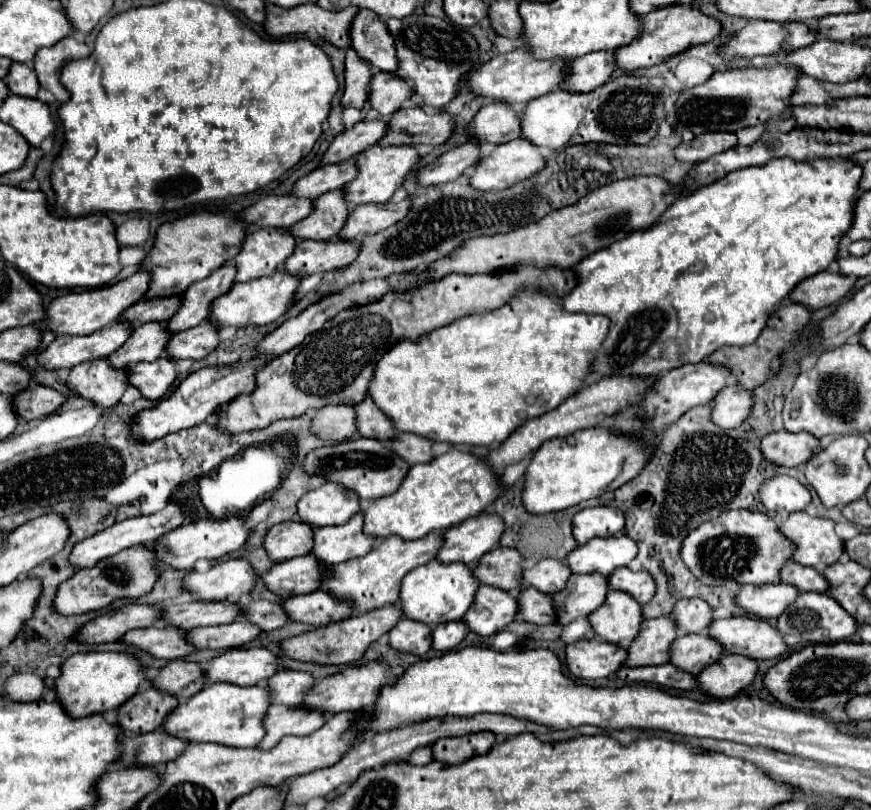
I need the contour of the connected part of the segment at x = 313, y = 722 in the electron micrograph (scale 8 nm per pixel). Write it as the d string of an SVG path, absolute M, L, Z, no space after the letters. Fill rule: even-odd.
M272 704L268 708L268 714L264 716L264 730L266 736L256 746L258 750L270 750L280 742L284 736L304 736L312 734L326 722L326 716L318 710L308 708L292 708L292 706L276 706Z

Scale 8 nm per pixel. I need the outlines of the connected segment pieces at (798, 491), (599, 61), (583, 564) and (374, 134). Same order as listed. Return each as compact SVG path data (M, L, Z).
M790 476L768 478L768 482L760 484L758 494L760 502L770 512L798 512L812 500L810 490Z
M600 50L596 54L586 54L570 62L570 76L564 80L562 88L568 92L588 92L610 80L616 70L616 52Z
M624 534L610 538L592 538L568 554L566 566L572 570L572 574L598 572L610 576L614 568L628 566L634 560L636 552L636 542Z
M360 120L356 122L352 128L346 128L344 132L340 132L334 142L330 144L328 152L322 158L322 164L330 162L342 162L346 158L352 158L360 152L364 152L366 148L374 146L380 142L380 138L384 138L384 130L388 128L388 124L384 120Z

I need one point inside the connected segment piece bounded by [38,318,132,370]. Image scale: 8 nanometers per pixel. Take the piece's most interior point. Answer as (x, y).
(66, 351)

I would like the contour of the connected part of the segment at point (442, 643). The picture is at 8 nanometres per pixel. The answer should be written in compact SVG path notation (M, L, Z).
M448 622L444 626L434 626L432 628L432 648L446 652L456 648L464 636L468 634L468 628L464 626L464 622Z

